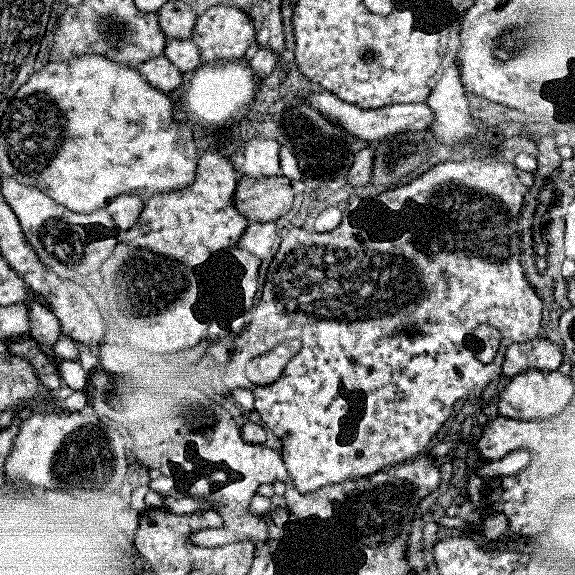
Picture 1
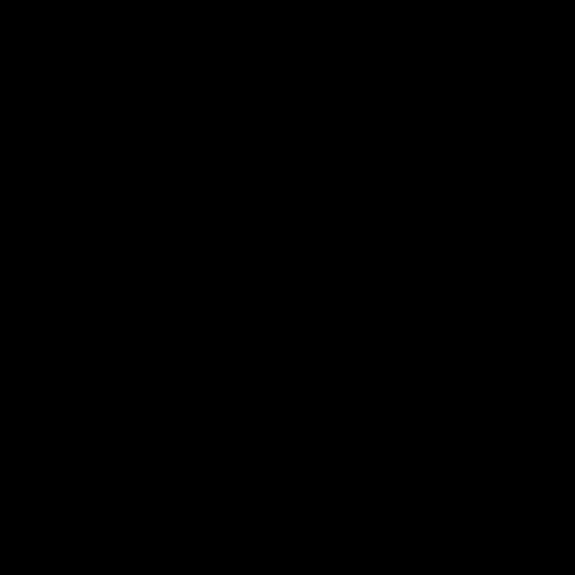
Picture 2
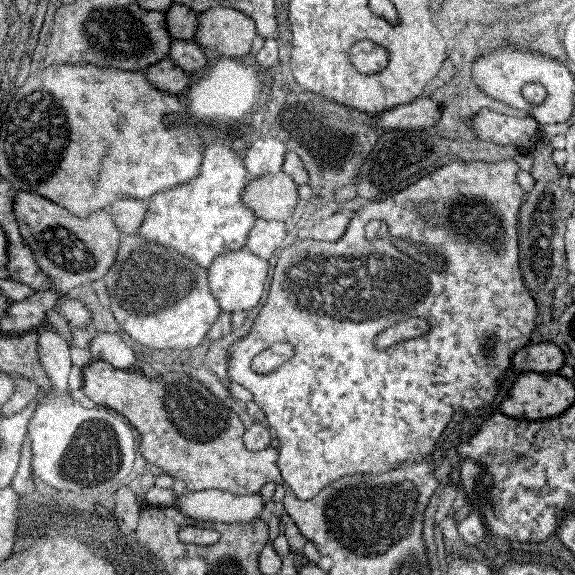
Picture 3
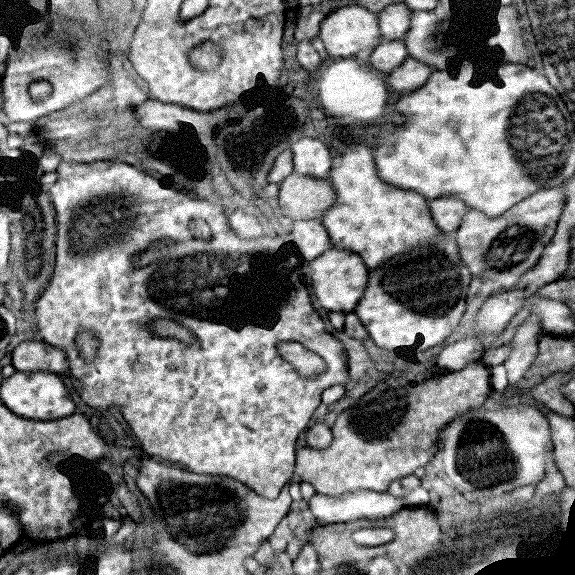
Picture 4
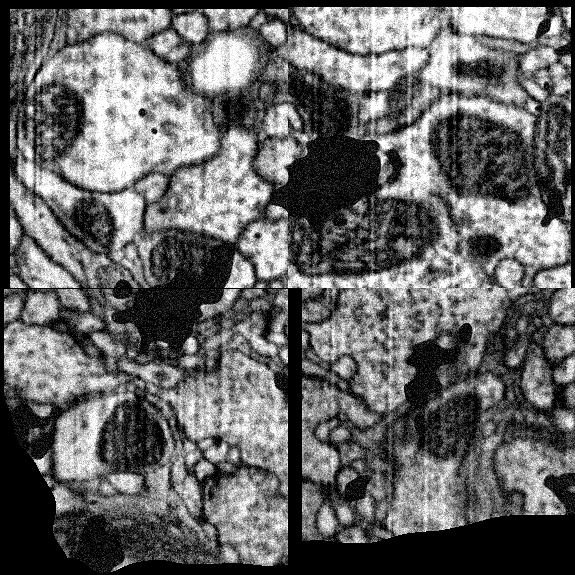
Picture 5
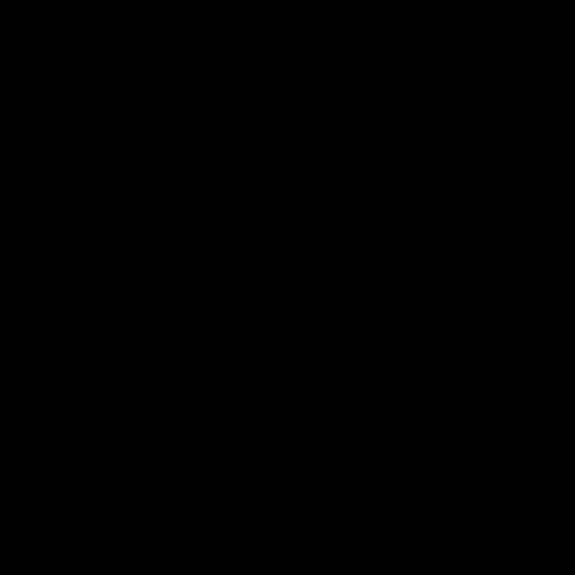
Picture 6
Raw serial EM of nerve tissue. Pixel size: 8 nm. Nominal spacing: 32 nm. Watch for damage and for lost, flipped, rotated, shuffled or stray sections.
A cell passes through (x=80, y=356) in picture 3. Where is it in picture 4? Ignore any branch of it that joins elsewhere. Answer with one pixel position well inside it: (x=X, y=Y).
(x=495, y=357)

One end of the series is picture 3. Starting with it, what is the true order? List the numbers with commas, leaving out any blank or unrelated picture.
3, 4, 1, 5

